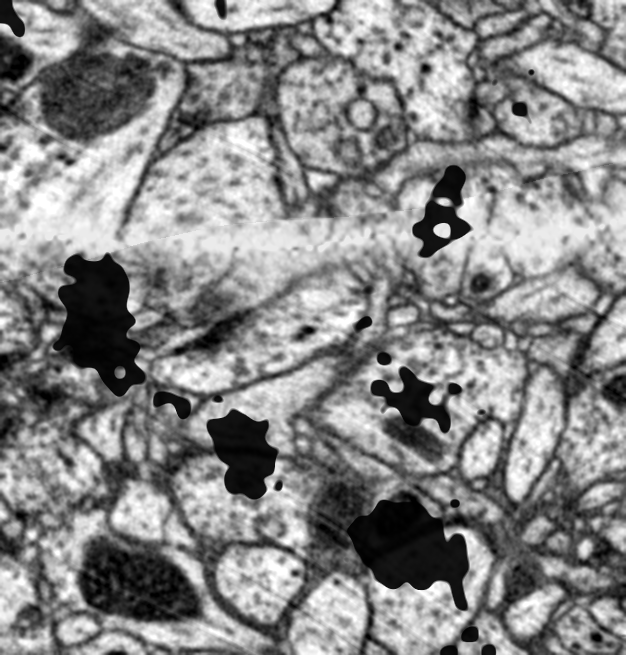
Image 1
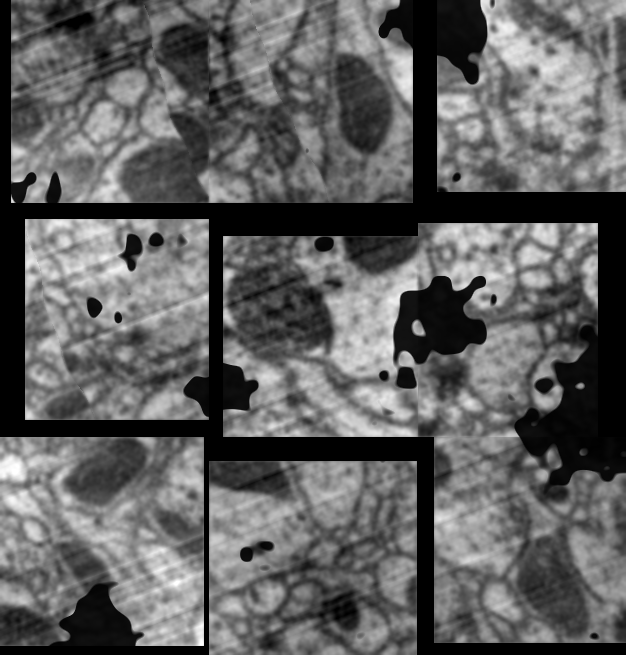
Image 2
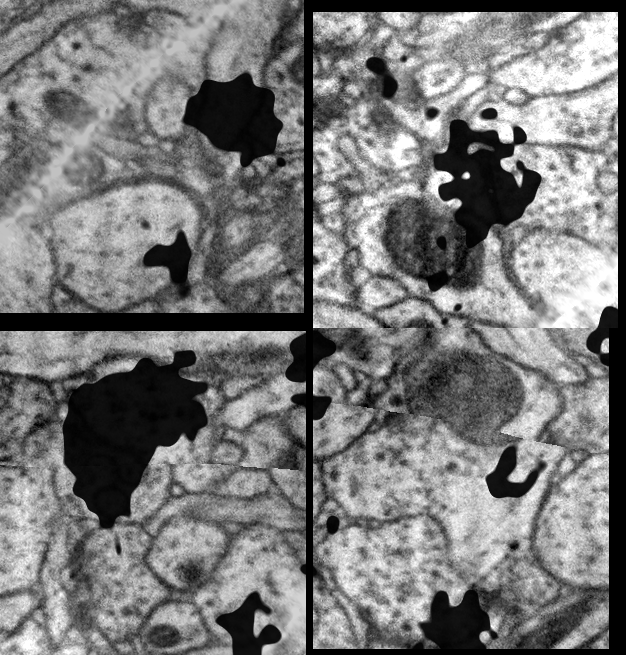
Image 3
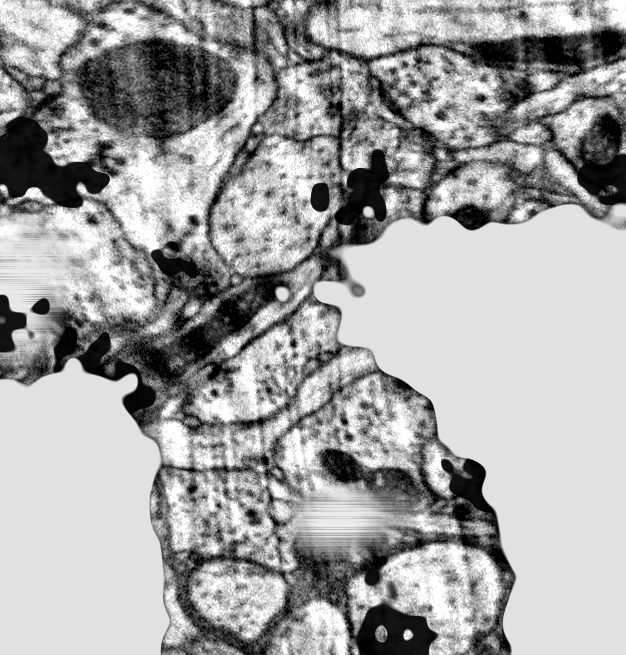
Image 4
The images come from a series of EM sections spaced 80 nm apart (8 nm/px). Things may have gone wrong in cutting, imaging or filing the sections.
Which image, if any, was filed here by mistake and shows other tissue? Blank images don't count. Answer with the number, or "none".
2

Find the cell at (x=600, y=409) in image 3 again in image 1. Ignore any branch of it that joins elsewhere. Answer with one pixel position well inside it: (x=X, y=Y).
(x=231, y=89)

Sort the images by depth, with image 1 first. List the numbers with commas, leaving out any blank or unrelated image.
1, 3, 4

